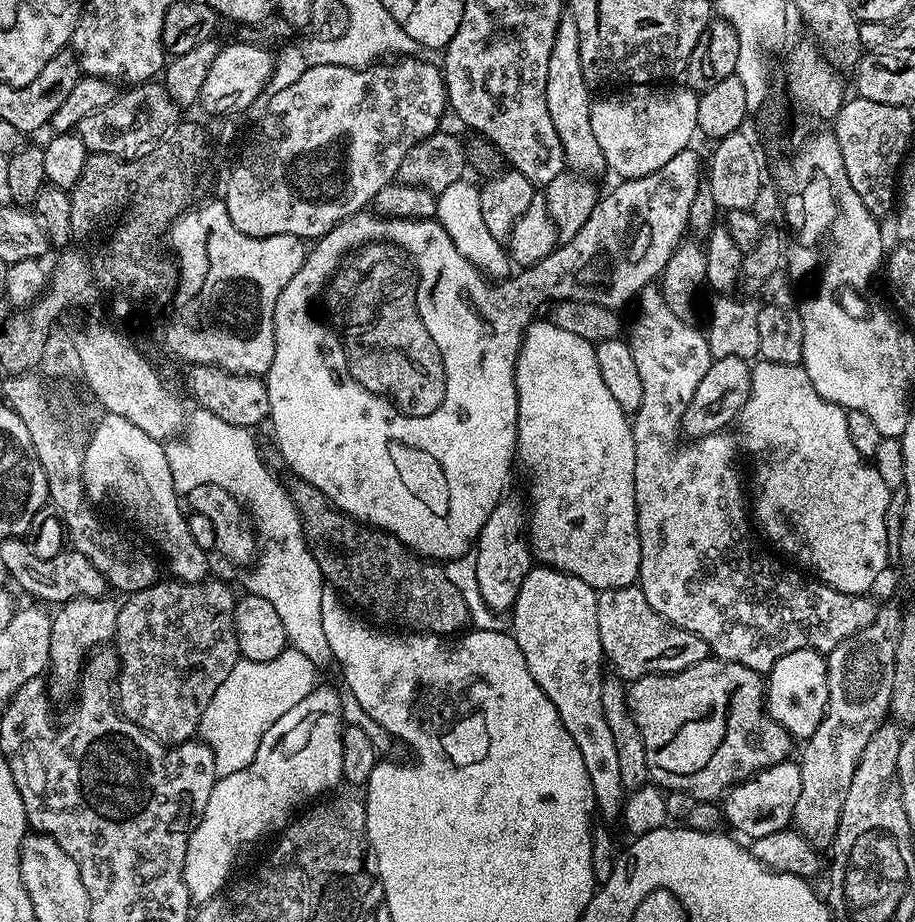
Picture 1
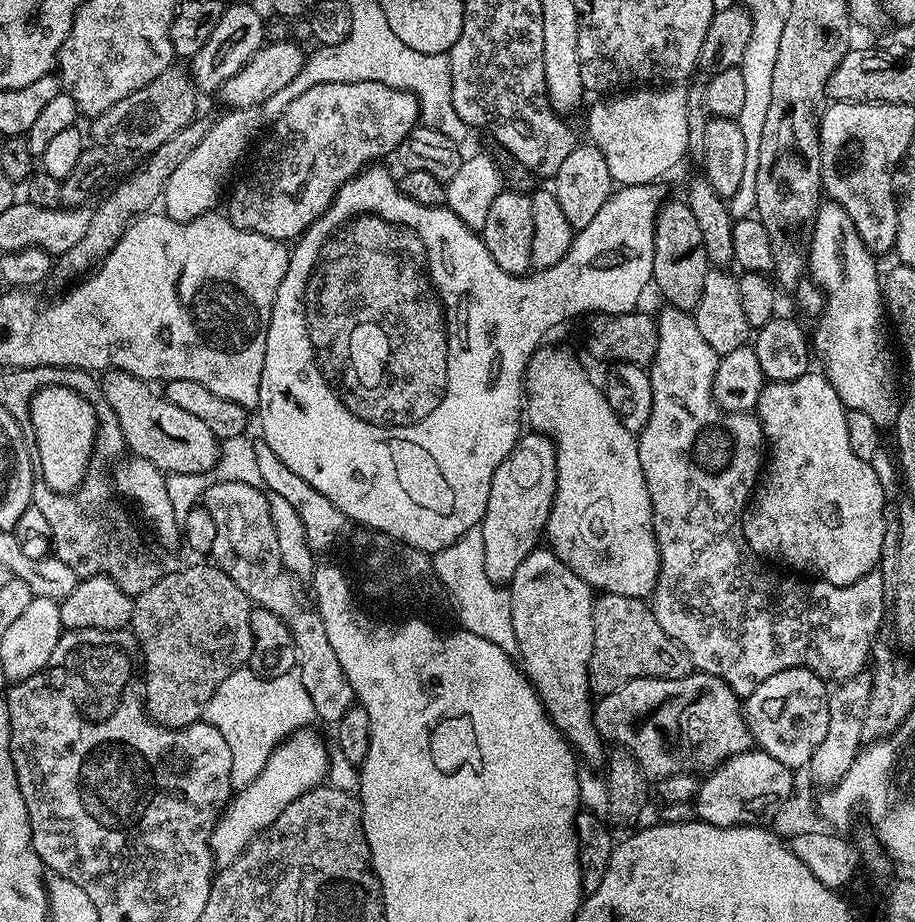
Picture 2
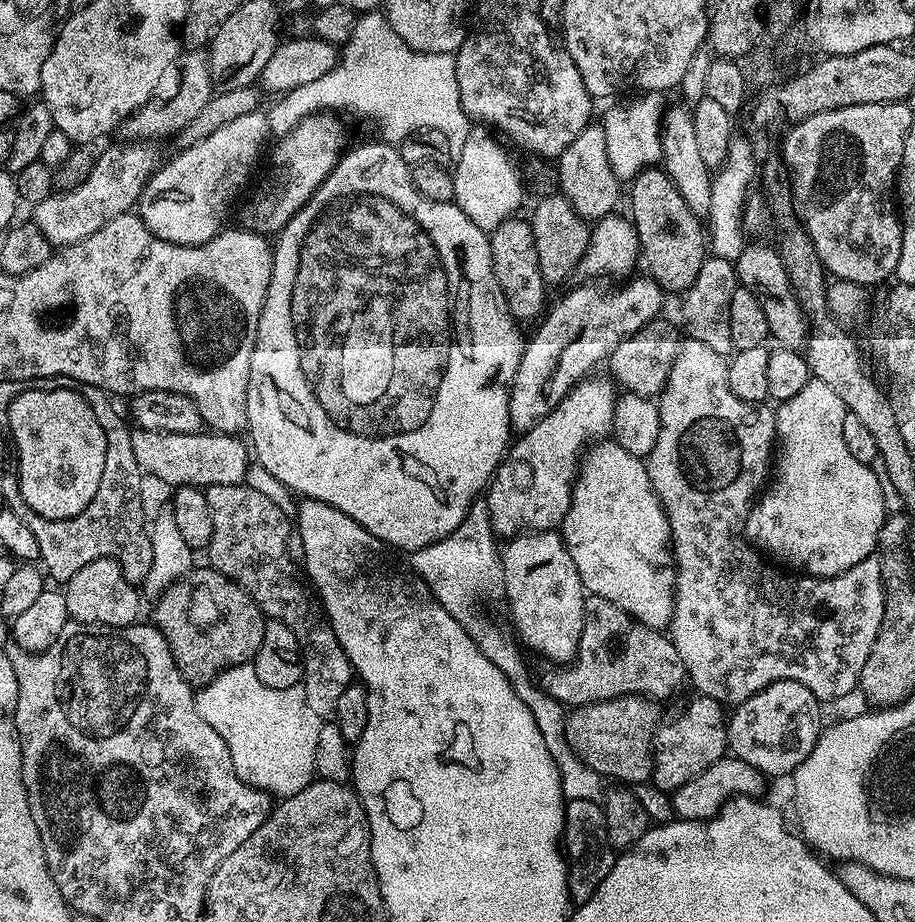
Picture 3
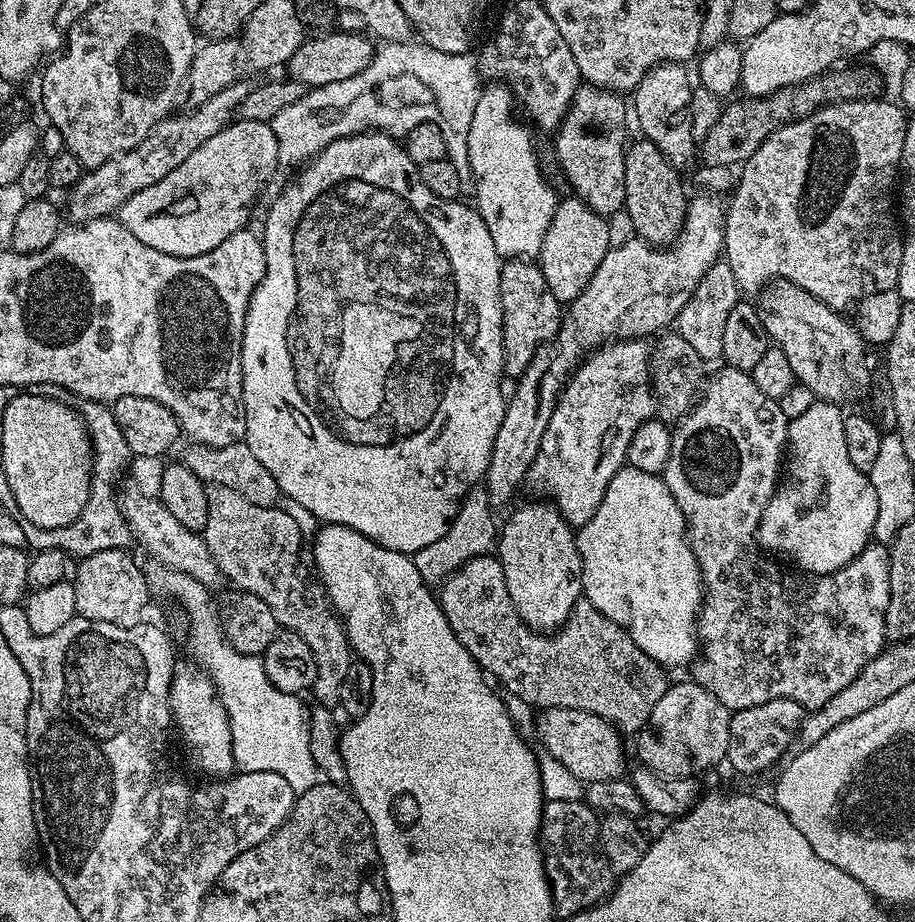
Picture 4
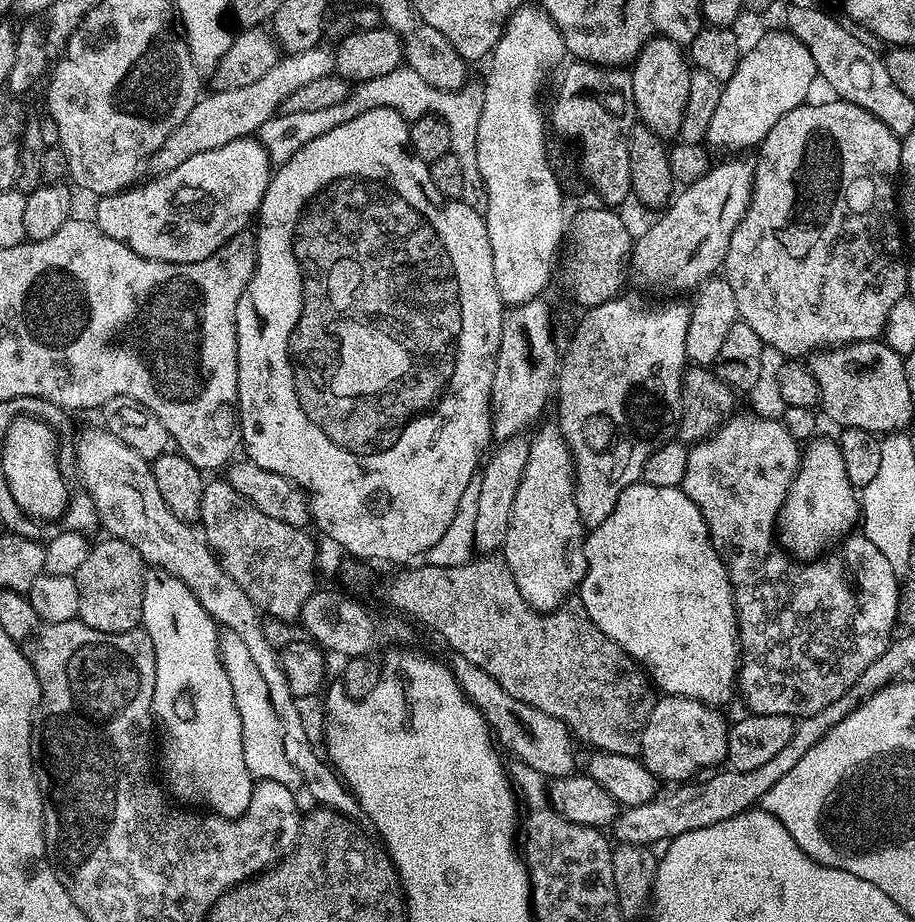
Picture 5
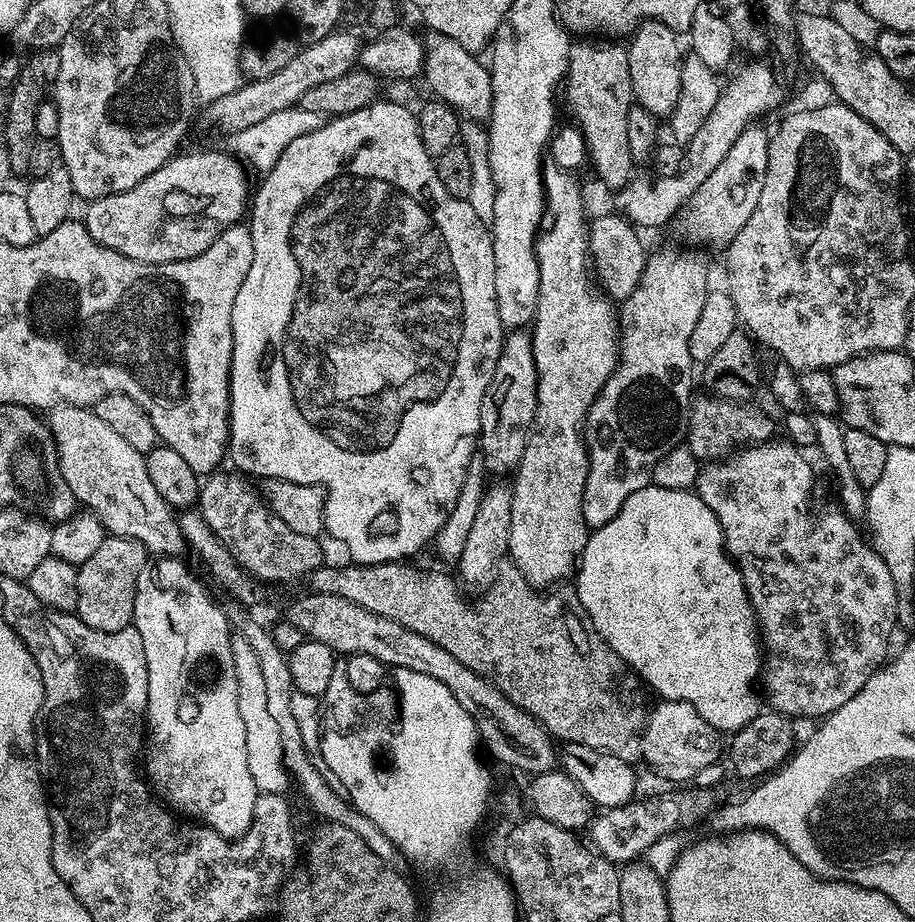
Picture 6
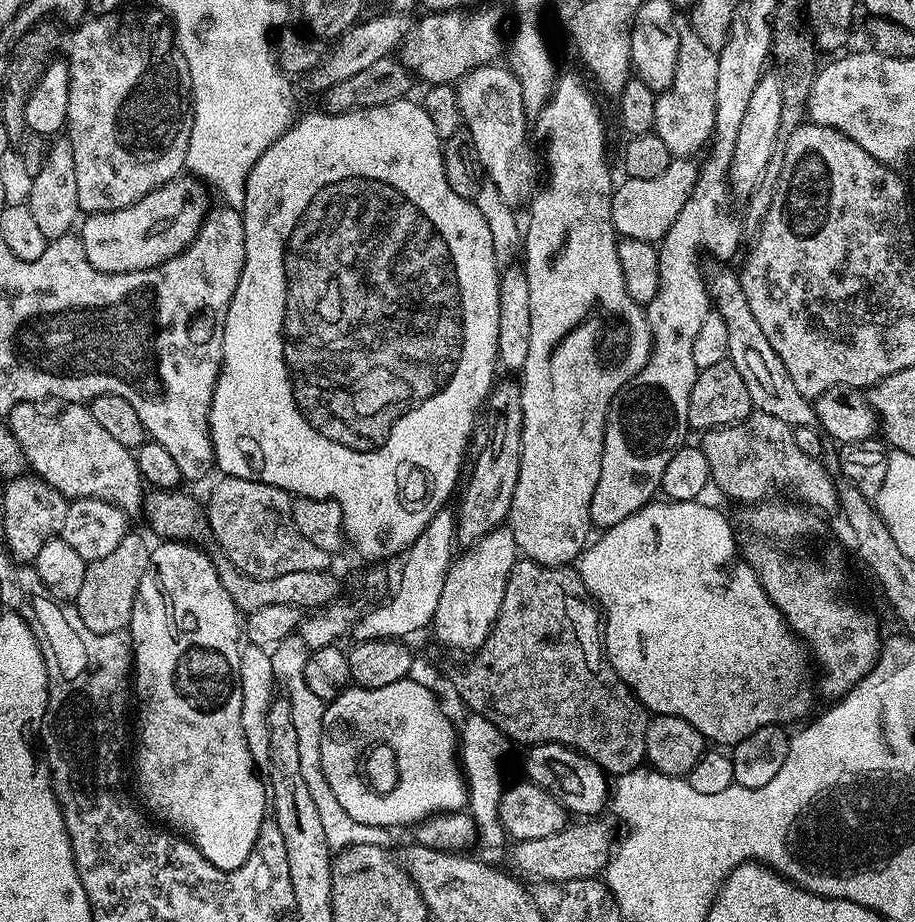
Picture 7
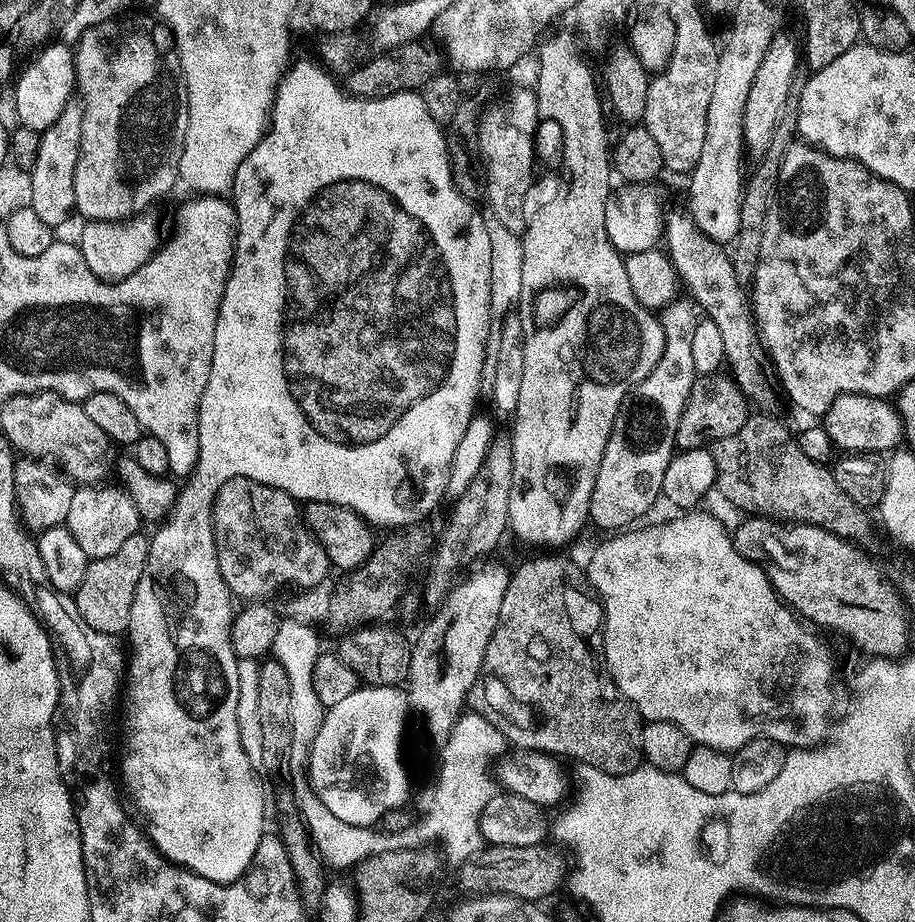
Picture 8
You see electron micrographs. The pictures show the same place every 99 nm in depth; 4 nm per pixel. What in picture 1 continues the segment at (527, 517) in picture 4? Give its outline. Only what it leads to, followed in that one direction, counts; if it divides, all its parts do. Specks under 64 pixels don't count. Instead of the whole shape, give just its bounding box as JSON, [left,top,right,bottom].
[510,566,626,824]

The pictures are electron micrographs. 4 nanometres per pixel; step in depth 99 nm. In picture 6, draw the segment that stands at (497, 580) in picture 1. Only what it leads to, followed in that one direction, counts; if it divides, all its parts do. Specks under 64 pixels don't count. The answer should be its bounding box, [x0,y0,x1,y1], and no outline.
[582,248,709,530]

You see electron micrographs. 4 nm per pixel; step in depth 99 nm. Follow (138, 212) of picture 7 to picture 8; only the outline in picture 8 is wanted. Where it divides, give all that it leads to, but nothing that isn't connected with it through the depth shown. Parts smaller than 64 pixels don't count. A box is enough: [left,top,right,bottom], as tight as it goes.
[80,215,162,282]

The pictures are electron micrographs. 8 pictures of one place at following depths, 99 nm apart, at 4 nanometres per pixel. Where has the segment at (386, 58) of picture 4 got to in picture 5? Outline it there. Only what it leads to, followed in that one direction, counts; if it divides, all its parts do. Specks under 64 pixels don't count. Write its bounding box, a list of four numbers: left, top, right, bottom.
[258,66,488,214]

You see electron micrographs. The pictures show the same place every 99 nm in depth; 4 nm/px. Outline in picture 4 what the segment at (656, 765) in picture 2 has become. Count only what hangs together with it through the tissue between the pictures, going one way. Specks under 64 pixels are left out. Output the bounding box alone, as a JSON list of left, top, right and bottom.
[539,708,624,785]

